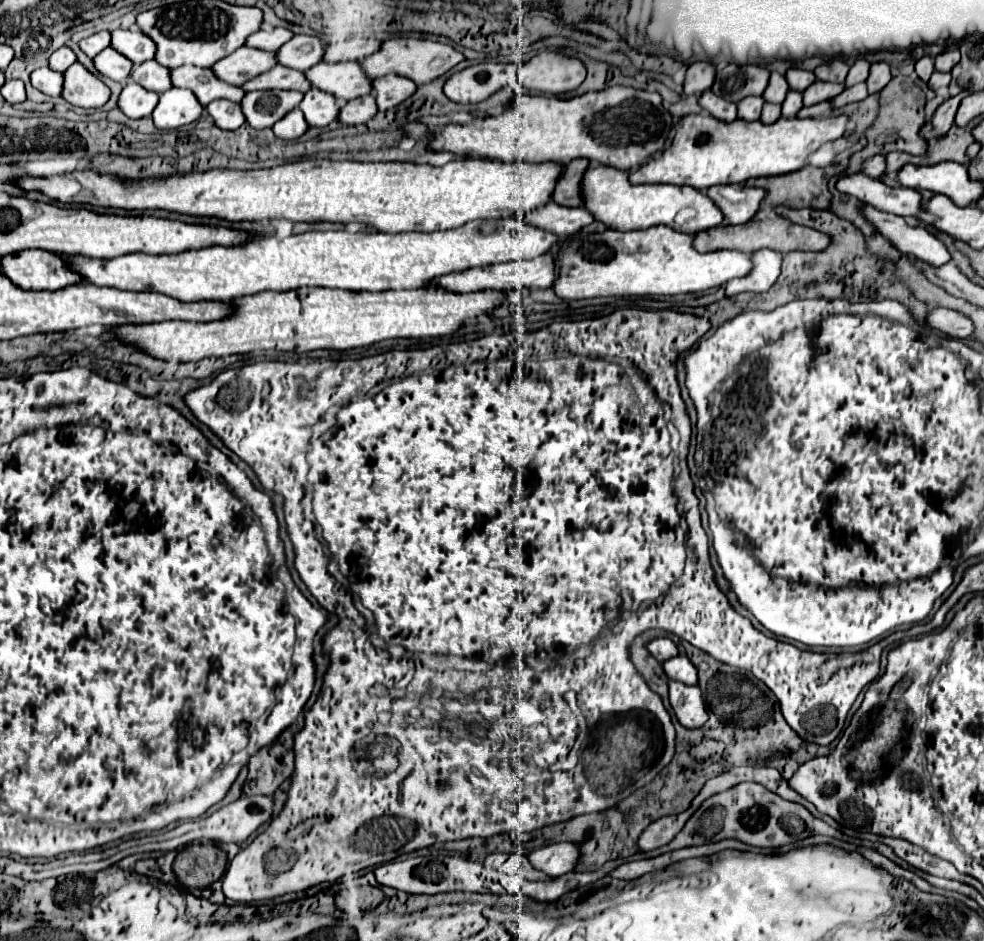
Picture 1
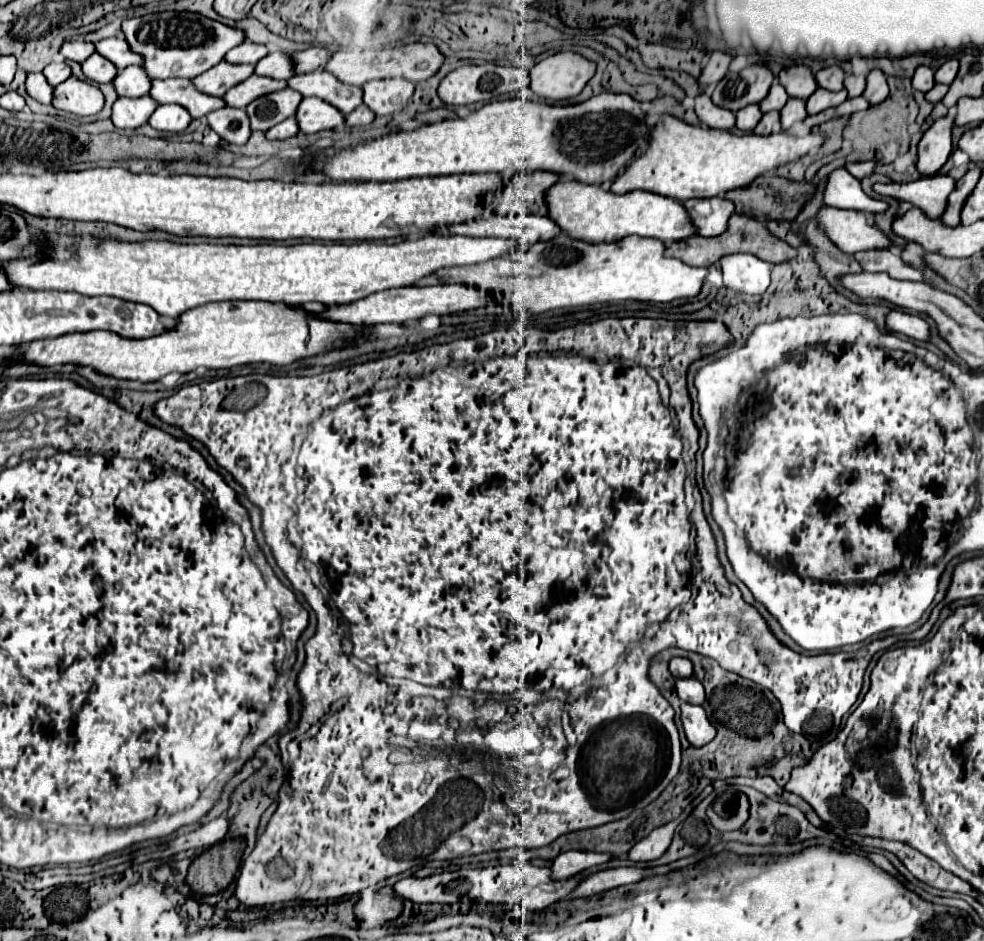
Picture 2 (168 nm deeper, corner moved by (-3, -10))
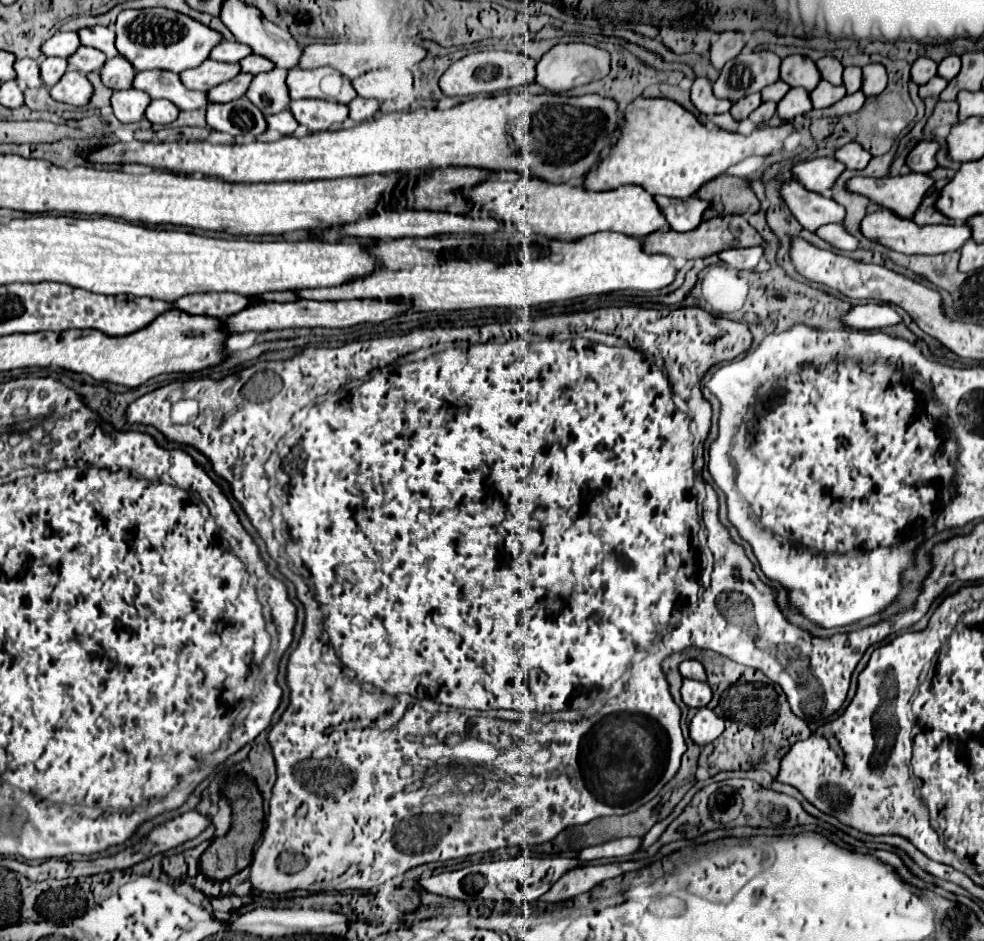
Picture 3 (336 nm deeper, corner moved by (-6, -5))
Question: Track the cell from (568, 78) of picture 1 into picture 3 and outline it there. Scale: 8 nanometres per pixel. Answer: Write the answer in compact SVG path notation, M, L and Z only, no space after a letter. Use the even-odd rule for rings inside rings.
M568 43L568 45L556 45L536 65L536 83L552 93L566 93L574 87L586 85L590 81L602 79L610 73L610 55L594 45L586 43Z

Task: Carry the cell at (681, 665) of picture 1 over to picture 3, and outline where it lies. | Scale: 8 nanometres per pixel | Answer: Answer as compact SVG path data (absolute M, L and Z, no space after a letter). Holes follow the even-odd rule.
M684 679L682 685L682 701L688 707L706 707L708 701L712 697L710 685L706 681L692 681L692 679Z

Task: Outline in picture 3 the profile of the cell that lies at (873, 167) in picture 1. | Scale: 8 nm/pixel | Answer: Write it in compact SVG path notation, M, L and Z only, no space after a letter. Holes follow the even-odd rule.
M848 143L836 151L836 159L842 161L848 169L864 169L872 159L872 155L866 149L862 149L858 143Z

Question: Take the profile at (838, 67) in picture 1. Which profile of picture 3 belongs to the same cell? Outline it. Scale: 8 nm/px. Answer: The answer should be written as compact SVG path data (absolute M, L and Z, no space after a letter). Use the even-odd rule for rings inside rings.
M826 55L826 57L818 59L816 65L818 65L818 71L820 71L824 81L828 81L832 85L842 85L842 69L844 67L842 67L842 63L836 57Z

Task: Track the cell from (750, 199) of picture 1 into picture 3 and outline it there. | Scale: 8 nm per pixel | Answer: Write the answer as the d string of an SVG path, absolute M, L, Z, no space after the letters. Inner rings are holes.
M692 195L686 199L672 199L672 197L656 197L656 203L660 205L666 221L670 223L670 229L674 231L692 231L702 223L704 211L710 207L708 201Z

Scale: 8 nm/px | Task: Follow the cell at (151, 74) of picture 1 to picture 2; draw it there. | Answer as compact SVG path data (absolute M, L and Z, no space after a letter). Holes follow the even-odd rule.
M127 66L117 72L113 86L119 96L139 98L149 92L149 78L145 78L145 70L141 70L141 66Z

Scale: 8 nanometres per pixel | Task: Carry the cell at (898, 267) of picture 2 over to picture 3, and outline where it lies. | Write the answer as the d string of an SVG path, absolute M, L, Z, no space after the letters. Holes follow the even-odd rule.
M824 225L818 229L816 235L828 241L836 249L846 249L846 251L860 249L860 241L844 225Z

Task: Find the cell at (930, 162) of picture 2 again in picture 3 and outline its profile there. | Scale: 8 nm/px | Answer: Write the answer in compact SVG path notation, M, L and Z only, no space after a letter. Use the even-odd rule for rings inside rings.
M922 139L908 155L906 163L914 173L932 173L938 167L936 153L940 149L940 143L934 139Z

